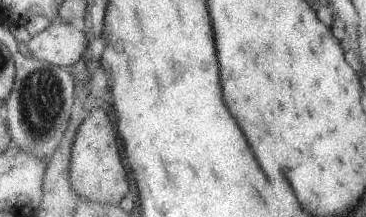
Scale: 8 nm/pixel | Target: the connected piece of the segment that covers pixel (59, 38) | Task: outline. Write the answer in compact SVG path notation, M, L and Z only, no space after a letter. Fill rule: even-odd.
M55 21L31 37L26 46L32 58L68 68L83 59L83 51L87 51L85 45L90 37L88 31L75 27L75 24Z

